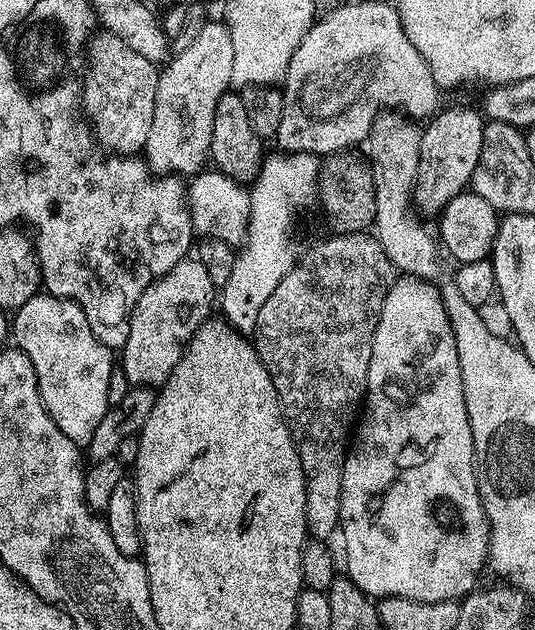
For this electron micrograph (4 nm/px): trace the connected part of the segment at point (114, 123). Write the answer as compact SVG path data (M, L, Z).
M110 34L104 37L100 44L91 48L91 60L95 66L87 76L89 84L85 108L95 119L98 139L108 149L111 147L112 153L139 154L146 149L149 126L153 126L160 69L149 62L149 58L141 58L137 50L129 50L123 40Z

